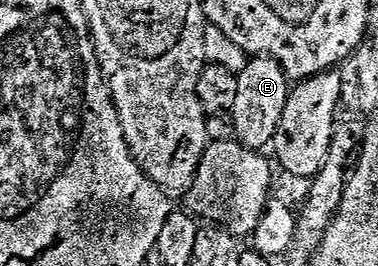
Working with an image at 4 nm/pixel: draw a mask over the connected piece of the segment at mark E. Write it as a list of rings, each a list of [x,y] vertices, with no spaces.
[[[257,54],[249,65],[244,65],[241,81],[243,94],[239,94],[239,106],[235,113],[237,119],[236,135],[252,148],[269,150],[276,145],[287,118],[287,106],[295,87],[295,73],[288,62],[276,54]]]

